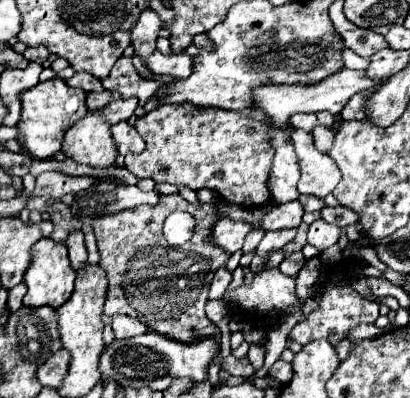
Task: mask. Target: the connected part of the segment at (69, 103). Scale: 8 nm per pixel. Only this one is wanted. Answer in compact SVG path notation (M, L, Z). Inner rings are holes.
M49 79L45 83L35 85L21 93L21 119L19 119L19 141L27 149L33 159L51 159L55 153L61 151L65 131L83 115L87 113L85 107L85 91L69 87L63 79Z

